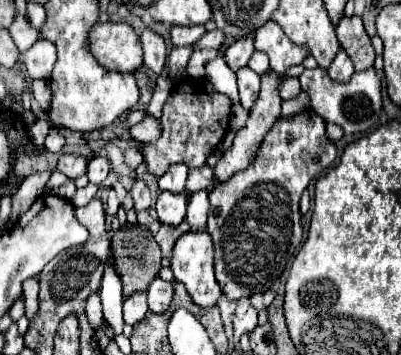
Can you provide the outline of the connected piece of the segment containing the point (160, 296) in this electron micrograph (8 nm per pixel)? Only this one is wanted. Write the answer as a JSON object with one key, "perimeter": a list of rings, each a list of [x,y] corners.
{"perimeter":[[[156,277],[148,287],[148,307],[154,313],[164,313],[170,307],[174,295],[174,281],[164,281]]]}

